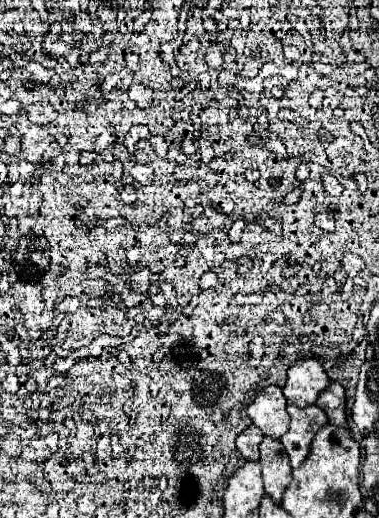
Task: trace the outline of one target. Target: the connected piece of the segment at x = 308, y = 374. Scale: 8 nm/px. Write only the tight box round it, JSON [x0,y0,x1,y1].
[283,357,329,407]

